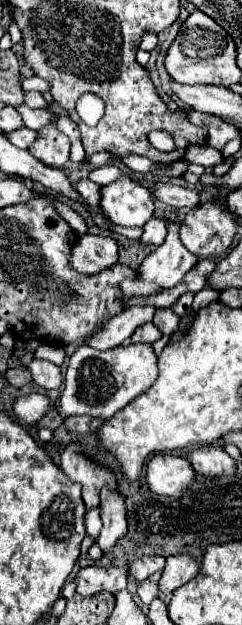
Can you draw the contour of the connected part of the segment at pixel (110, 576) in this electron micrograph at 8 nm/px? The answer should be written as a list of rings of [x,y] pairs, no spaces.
[[[85,567],[77,573],[77,593],[83,597],[97,595],[101,591],[107,591],[111,595],[117,595],[121,589],[121,583],[127,583],[127,571],[119,567]]]

